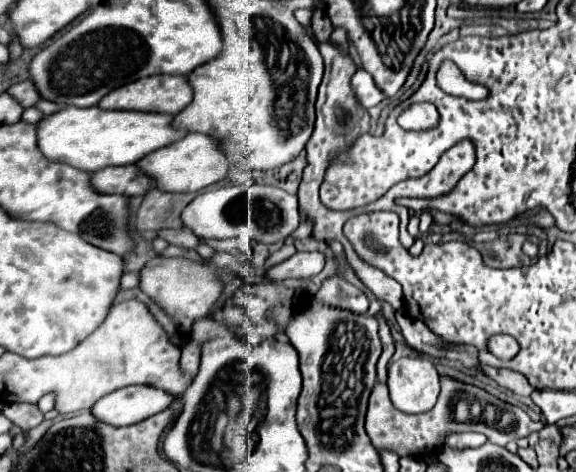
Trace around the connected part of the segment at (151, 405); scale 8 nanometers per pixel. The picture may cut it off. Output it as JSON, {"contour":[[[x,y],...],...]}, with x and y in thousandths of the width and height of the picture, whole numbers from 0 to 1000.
{"contour":[[[226,816],[177,841],[160,862],[160,875],[170,883],[170,892],[181,892],[188,900],[233,900],[292,867],[299,850],[302,837],[292,828],[253,816]]]}

